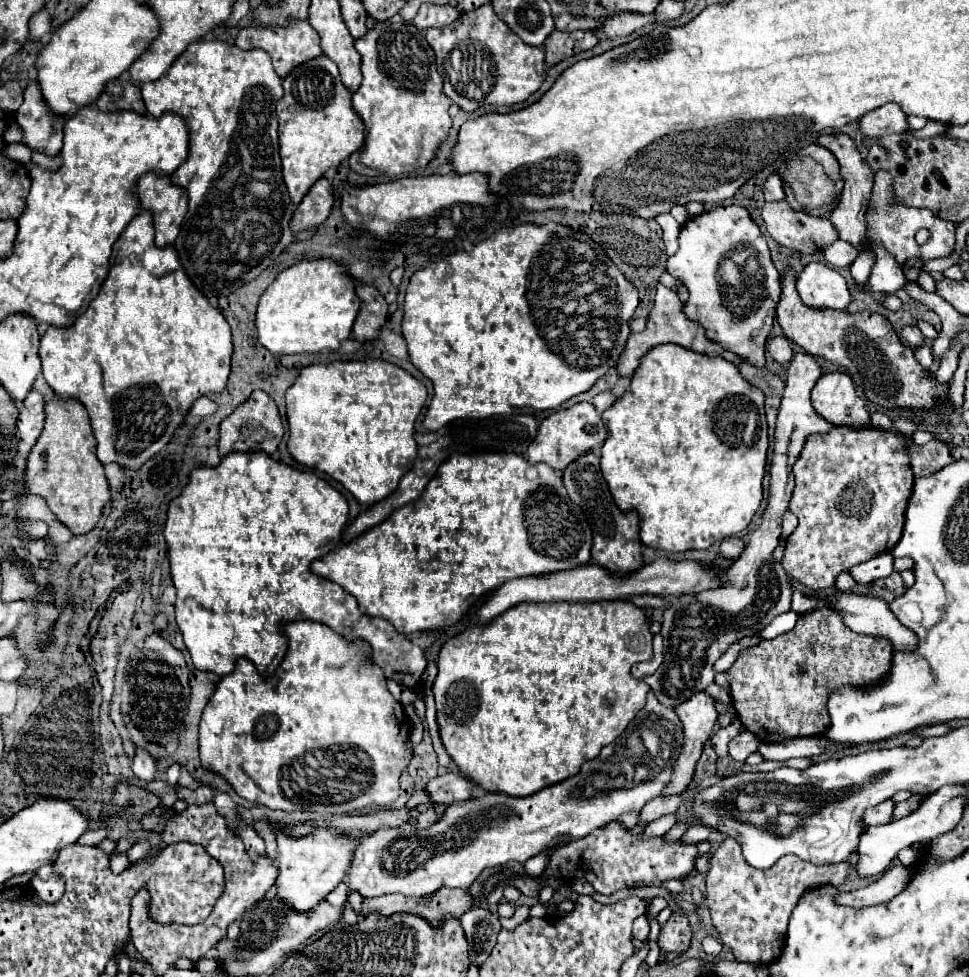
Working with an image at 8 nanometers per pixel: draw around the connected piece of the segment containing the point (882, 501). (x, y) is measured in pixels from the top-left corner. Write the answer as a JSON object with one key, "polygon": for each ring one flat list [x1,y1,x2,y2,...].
{"polygon":[[831,427,831,431,823,435,809,435,801,457,793,467,793,475,795,489,789,501,789,511,799,519,799,525,787,537,781,563,787,575,803,583,807,589,819,593,833,587,839,573,851,571,851,567,875,557,877,553,891,551,901,539,907,499,911,497,913,487,913,471,901,437,881,429]]}

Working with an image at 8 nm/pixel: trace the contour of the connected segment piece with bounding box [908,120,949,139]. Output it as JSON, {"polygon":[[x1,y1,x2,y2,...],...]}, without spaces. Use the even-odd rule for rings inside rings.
{"polygon":[[928,120,926,126,920,130,910,130,913,136,919,139,935,136,944,133,949,128,949,125,940,121]]}

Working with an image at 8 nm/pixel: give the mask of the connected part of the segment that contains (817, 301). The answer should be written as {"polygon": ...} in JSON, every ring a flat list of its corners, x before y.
{"polygon":[[809,263,795,285,801,301,813,309,847,309,851,303,847,281,823,263]]}

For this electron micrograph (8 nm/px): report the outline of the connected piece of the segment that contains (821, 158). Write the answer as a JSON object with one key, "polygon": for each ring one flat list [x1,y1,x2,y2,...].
{"polygon":[[811,143,811,145,807,145,805,149,801,149,799,151,801,155,809,155,809,157,813,157,813,159,817,159,823,167,825,167,825,171,827,171,827,175,831,177,831,179,835,179,835,183,837,185,841,185,841,175,839,175,839,163,837,163,837,159,835,159,835,155,831,155,825,147,821,147,821,145,815,145,815,143]]}

